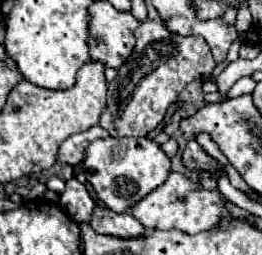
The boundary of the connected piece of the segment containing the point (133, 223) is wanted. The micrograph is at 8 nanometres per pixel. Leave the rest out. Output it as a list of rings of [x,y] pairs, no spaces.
[[[104,206],[94,208],[90,226],[98,234],[110,234],[118,238],[138,238],[146,234],[146,228],[130,212],[116,214],[114,210],[108,210]]]

